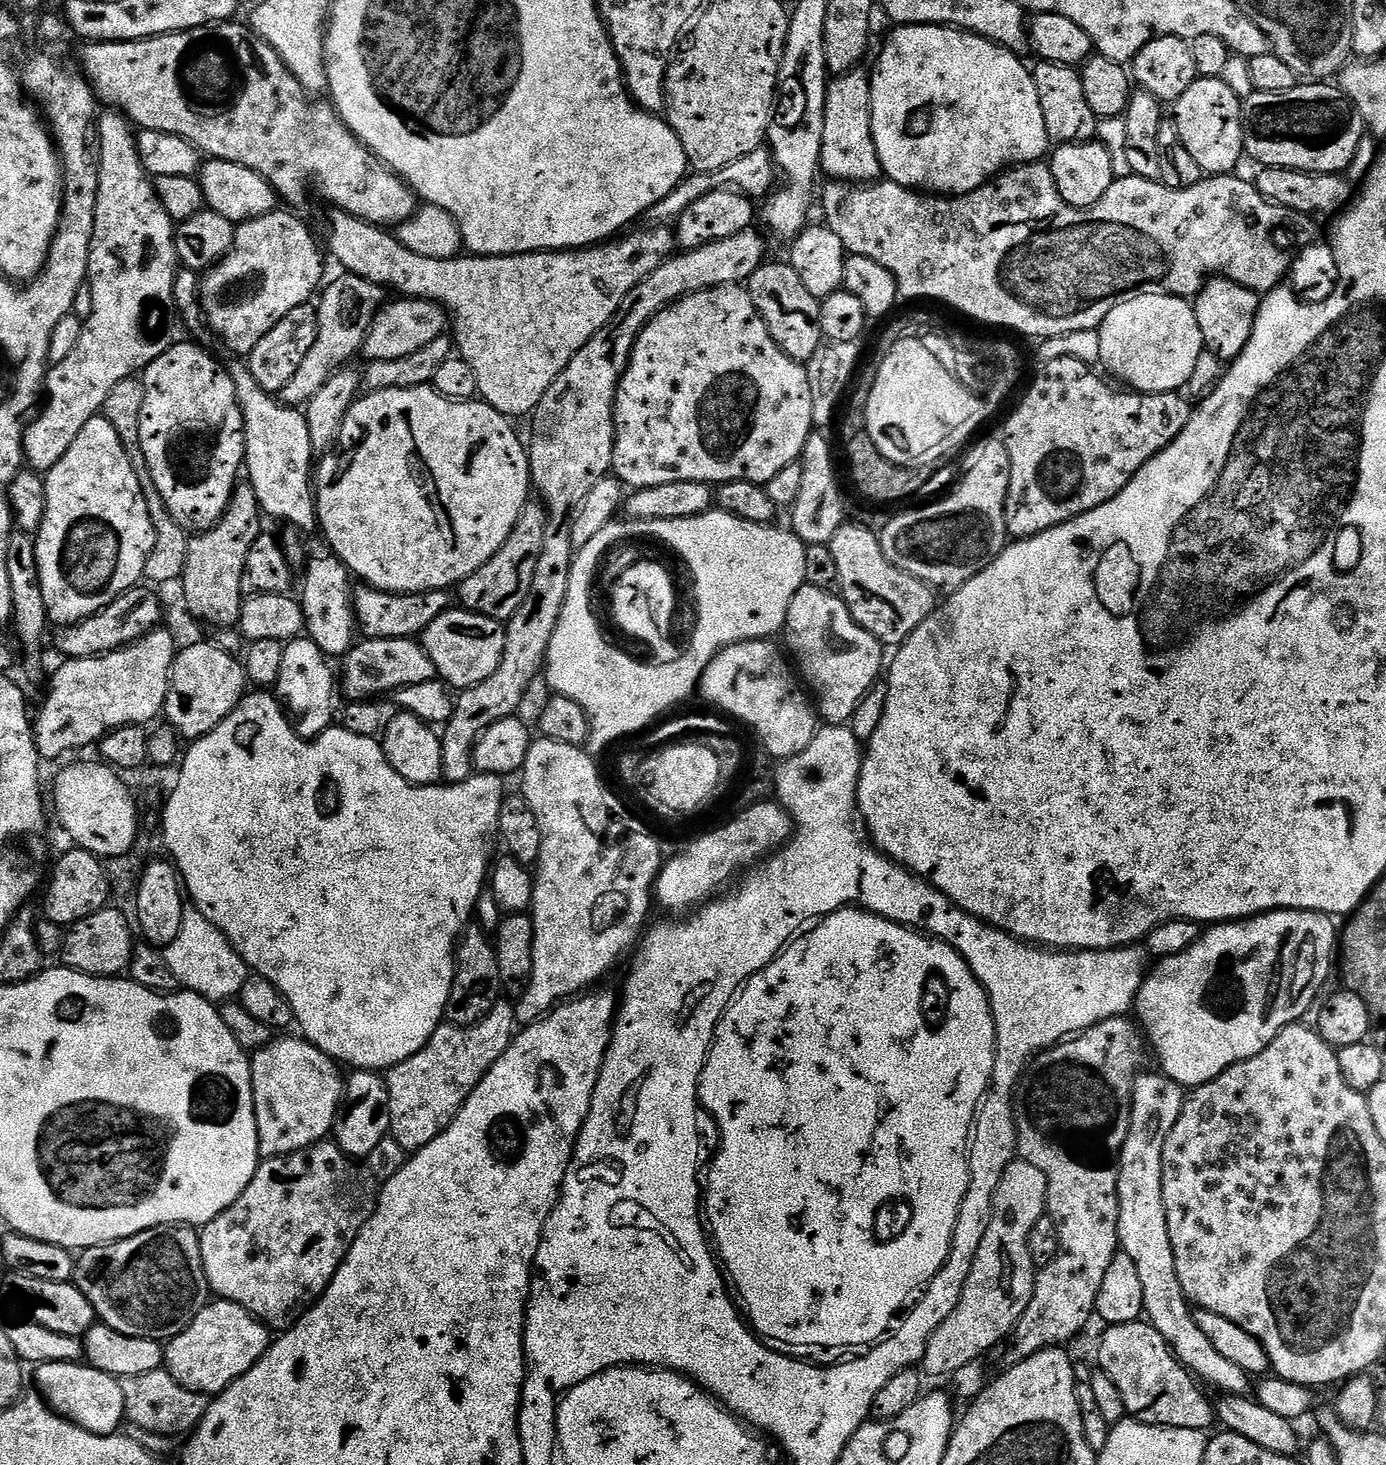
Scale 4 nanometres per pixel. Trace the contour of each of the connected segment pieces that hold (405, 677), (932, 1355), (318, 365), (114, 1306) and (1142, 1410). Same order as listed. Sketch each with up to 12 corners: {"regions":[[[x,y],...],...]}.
{"regions":[[[361,639],[343,657],[349,701],[437,679],[423,643]],[[1019,1158],[925,1373],[955,1377],[1013,1335],[1036,1289],[1046,1174]],[[340,274],[319,293],[318,338],[278,393],[307,405],[361,355],[385,289]],[[200,1232],[75,1257],[99,1323],[167,1342],[209,1303]],[[1147,1322],[1103,1329],[1099,1367],[1141,1424],[1203,1432],[1214,1404]]]}

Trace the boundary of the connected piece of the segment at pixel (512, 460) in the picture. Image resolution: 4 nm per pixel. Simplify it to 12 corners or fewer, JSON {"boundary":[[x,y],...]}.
{"boundary":[[384,388],[314,468],[357,581],[459,586],[532,471],[479,398]]}

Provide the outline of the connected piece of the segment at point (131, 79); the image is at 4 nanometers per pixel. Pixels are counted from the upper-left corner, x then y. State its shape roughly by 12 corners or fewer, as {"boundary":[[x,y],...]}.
{"boundary":[[247,23],[92,42],[137,129],[288,204],[399,226],[408,184]]}

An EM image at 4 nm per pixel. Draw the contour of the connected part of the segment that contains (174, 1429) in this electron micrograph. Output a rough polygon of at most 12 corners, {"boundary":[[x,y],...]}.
{"boundary":[[165,1368],[123,1376],[125,1419],[171,1438],[191,1433],[209,1397]]}

